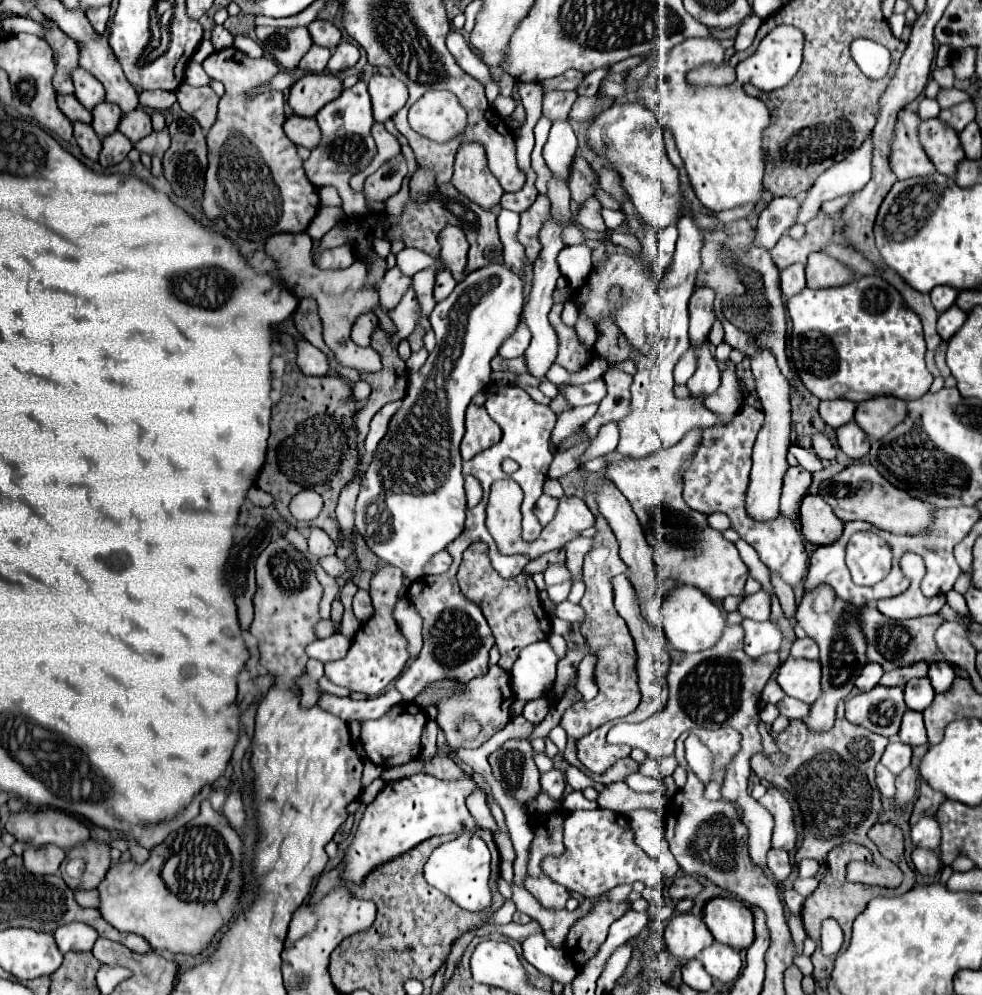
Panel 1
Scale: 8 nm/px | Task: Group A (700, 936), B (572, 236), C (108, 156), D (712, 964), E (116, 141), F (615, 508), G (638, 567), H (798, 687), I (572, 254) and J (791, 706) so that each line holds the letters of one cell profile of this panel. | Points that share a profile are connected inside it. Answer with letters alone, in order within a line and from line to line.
A
B
C E
D
F G
H
I
J

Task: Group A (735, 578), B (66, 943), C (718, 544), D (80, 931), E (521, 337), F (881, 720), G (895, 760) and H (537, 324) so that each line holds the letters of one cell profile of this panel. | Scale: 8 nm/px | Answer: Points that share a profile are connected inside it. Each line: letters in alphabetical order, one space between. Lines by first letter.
A C
B D
E
F
G
H

